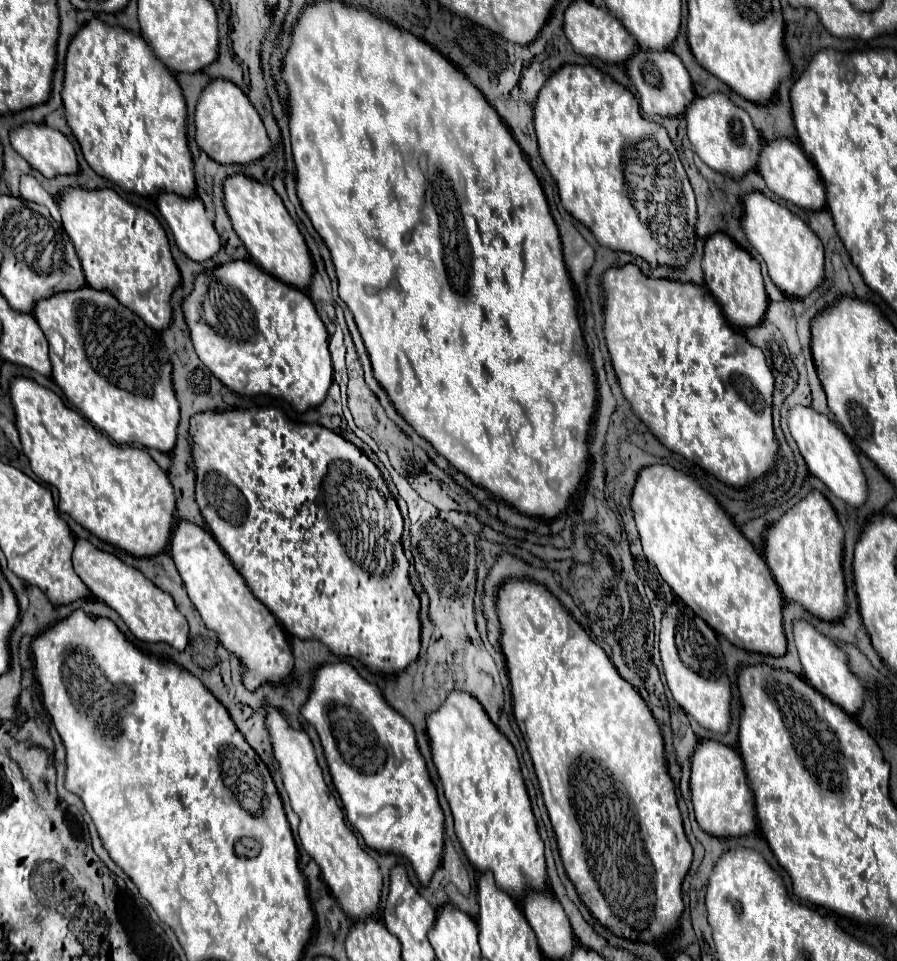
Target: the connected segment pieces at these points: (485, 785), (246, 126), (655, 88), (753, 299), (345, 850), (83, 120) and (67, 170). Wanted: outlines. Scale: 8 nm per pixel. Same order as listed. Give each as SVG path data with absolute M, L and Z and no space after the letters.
M453 690L437 712L427 716L427 734L431 740L431 754L437 772L443 782L443 790L455 820L455 834L469 858L469 862L479 872L493 872L497 886L517 900L527 892L547 892L547 870L543 840L539 836L535 816L531 810L531 800L521 776L517 754L511 742L493 726L481 704L467 692Z
M217 78L205 86L197 102L195 128L197 144L219 164L249 164L267 156L273 148L257 110L243 90L229 80Z
M639 50L639 52L635 52L635 56L627 60L627 74L637 88L639 104L645 114L657 114L657 116L669 116L669 118L679 116L685 112L685 108L695 98L689 72L681 64L679 56L673 54L671 50L665 50L665 52Z
M717 232L705 242L705 256L701 266L705 272L705 284L719 302L729 324L735 328L751 328L763 322L767 310L767 292L763 286L761 266L747 250L735 244L727 234Z
M275 708L269 710L267 726L273 738L275 758L279 760L279 766L283 772L283 784L289 792L291 806L301 818L299 822L301 844L305 846L307 854L319 864L323 880L327 882L329 890L333 892L339 906L349 918L363 920L363 918L377 916L381 890L383 890L383 876L379 872L377 862L359 846L357 836L345 824L343 812L323 780L323 772L317 764L315 750L309 736L301 730L289 728L289 724L283 720L283 716Z
M91 20L87 22L71 40L69 50L67 50L67 58L65 58L65 84L63 84L63 106L65 106L65 118L67 124L73 132L73 136L77 138L81 152L87 160L87 164L103 178L111 180L113 184L117 184L121 190L125 192L135 192L139 196L157 196L161 192L173 192L181 198L191 198L195 194L195 178L193 178L193 160L191 160L191 152L187 146L187 128L185 128L185 120L187 120L187 106L185 106L185 98L183 92L175 80L175 76L165 68L165 64L161 64L161 60L157 60L157 56L153 54L153 50L149 48L149 44L143 40L143 36L133 34L131 30L125 30L121 26L107 26L101 20Z
M23 124L11 130L11 146L45 178L75 174L79 170L69 138L47 124Z

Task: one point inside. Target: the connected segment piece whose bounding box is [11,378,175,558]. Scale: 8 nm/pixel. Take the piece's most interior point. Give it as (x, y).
(118, 493)

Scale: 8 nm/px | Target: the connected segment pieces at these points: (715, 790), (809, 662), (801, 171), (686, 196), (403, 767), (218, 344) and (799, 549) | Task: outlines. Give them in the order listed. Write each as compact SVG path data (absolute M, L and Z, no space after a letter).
M701 740L691 758L691 798L695 820L711 836L747 836L757 828L755 800L741 756L717 740Z
M797 620L793 624L793 634L795 634L795 644L799 650L801 664L803 664L805 680L809 684L813 684L813 688L817 688L823 696L827 696L837 706L841 706L847 714L857 714L861 710L861 704L865 698L865 684L861 684L861 680L857 680L857 676L853 676L853 670L849 668L845 652L841 652L841 648L833 640L829 640L821 632L817 632L805 620Z
M783 138L783 140L775 140L771 144L767 144L761 152L761 160L759 160L759 174L763 176L763 180L767 182L769 190L775 192L781 200L787 200L799 208L805 210L823 210L826 206L826 190L821 184L821 176L817 172L817 168L813 168L813 162L805 156L805 152L801 152L801 148L797 144L793 144L791 140Z
M565 64L561 66L541 88L539 98L535 102L535 130L537 130L537 138L539 138L539 152L541 158L545 162L545 166L549 168L553 180L557 182L559 188L559 198L563 208L579 222L583 222L593 236L597 238L599 244L611 248L611 250L619 250L619 252L629 252L633 256L643 258L651 268L663 264L663 266L671 266L671 268L685 268L685 264L689 262L693 250L695 250L695 222L697 222L697 206L695 206L695 196L693 196L693 188L689 184L689 178L679 162L677 150L673 146L673 142L669 140L665 128L661 124L649 122L641 116L639 112L639 104L635 100L635 96L621 84L617 84L609 74L593 68L593 66L579 66L579 64Z
M347 662L323 664L317 670L311 694L301 708L301 714L315 726L321 738L333 784L341 796L351 826L361 834L369 848L405 856L419 882L429 884L443 854L443 810L407 718L393 710L381 696L379 688L363 680Z
M233 260L223 266L215 266L213 270L201 272L195 278L195 288L183 302L183 312L197 356L235 394L281 396L299 412L319 406L325 400L327 390L333 382L327 340L329 336L313 302L305 292L281 284L277 278L269 276L249 260Z
M809 492L767 530L765 560L787 602L797 602L807 612L827 622L845 616L847 598L841 568L843 526L821 492Z

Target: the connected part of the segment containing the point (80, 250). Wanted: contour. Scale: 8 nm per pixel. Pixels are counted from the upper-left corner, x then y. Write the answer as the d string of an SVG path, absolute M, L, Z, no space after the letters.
M69 188L61 194L59 200L63 228L69 234L87 278L87 284L97 290L109 290L125 304L131 312L137 312L145 324L153 330L165 330L171 324L171 294L181 282L179 268L171 256L167 234L161 222L147 210L137 208L125 202L115 190L99 188L99 190L85 190L85 188Z

